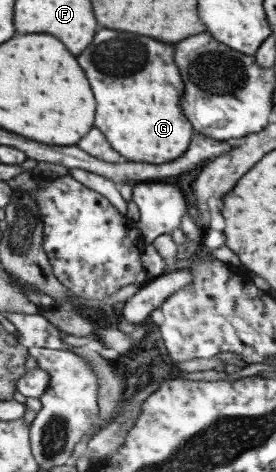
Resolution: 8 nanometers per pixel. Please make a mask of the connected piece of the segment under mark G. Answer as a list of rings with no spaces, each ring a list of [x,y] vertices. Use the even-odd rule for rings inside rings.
[[[98,30],[94,34],[94,40],[82,50],[82,54],[76,56],[94,92],[94,102],[96,102],[94,128],[98,128],[106,136],[108,144],[130,162],[152,162],[152,164],[170,162],[178,158],[190,144],[192,125],[182,116],[178,106],[182,94],[182,80],[172,60],[172,54],[174,48],[170,44],[158,42],[154,38],[116,32],[116,30]],[[144,52],[146,52],[146,64],[142,62],[142,68],[138,70],[138,54]]]

